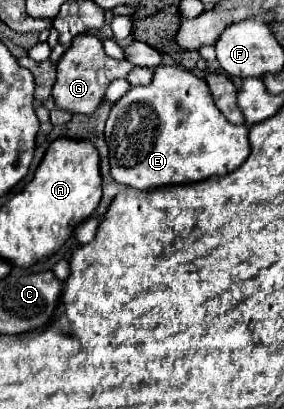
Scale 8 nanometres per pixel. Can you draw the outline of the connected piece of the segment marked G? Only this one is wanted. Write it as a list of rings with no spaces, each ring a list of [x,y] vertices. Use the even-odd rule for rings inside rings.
[[[79,34],[73,38],[71,48],[65,50],[57,62],[57,80],[53,84],[53,100],[57,108],[73,114],[93,114],[103,102],[107,86],[115,78],[127,78],[135,66],[125,60],[113,60],[103,52],[103,44],[93,34]]]

